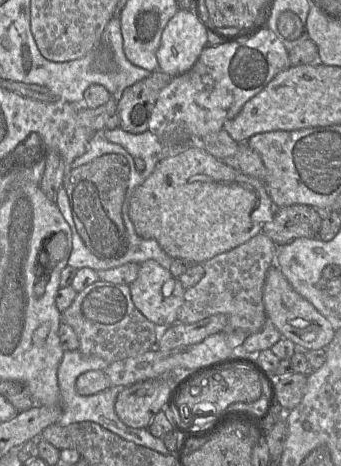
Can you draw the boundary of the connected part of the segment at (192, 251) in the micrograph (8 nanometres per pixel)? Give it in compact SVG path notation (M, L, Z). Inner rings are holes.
M198 143L157 163L150 176L133 190L128 216L140 237L156 240L170 257L203 263L261 233L265 223L273 219L275 209L262 180L225 164Z

